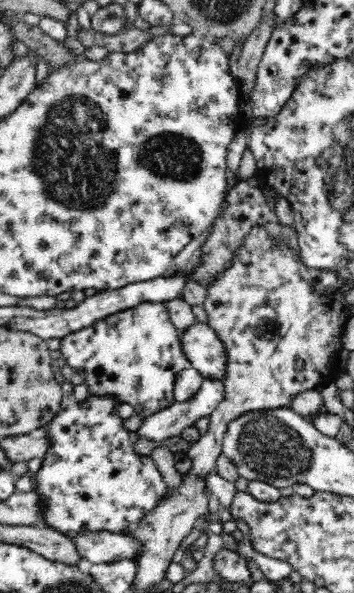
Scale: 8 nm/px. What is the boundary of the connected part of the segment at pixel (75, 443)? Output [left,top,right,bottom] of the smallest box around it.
[35,396,169,533]

